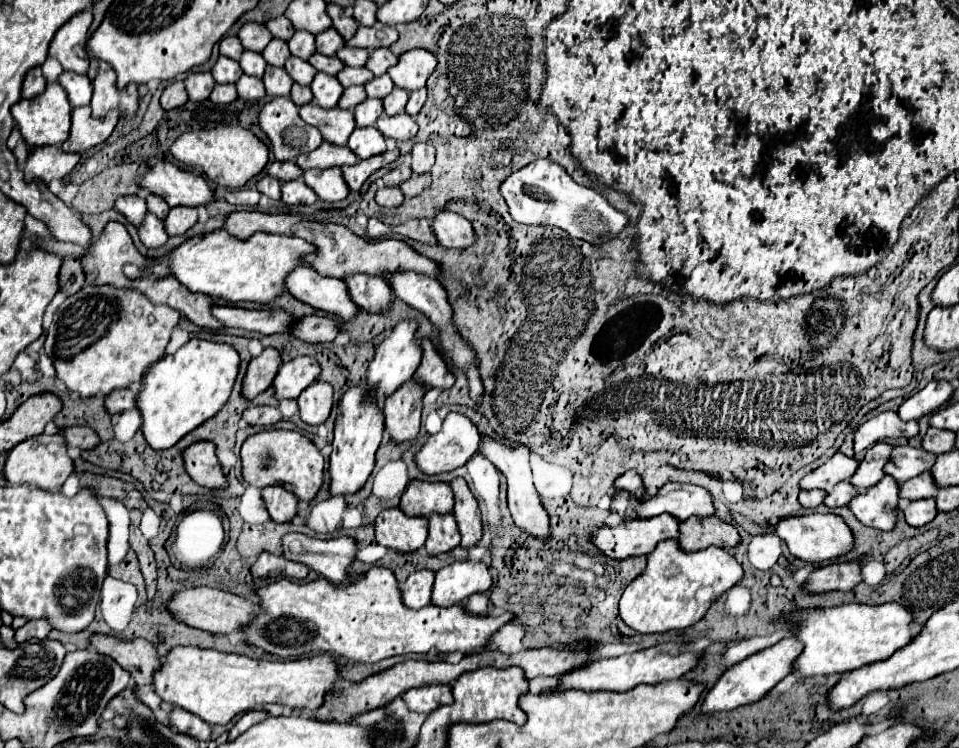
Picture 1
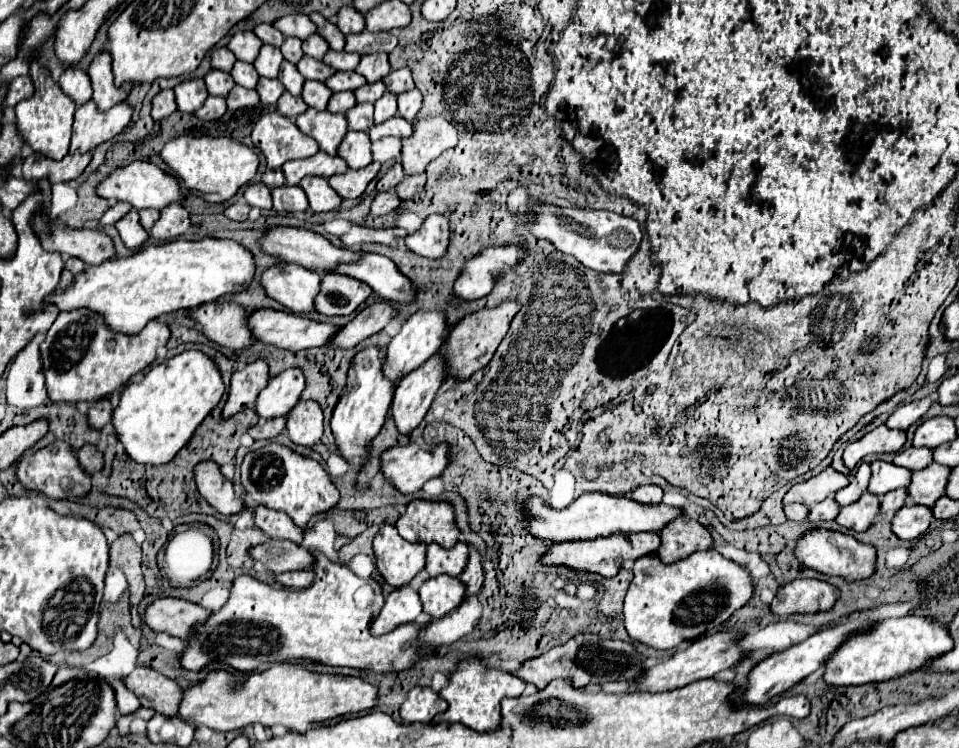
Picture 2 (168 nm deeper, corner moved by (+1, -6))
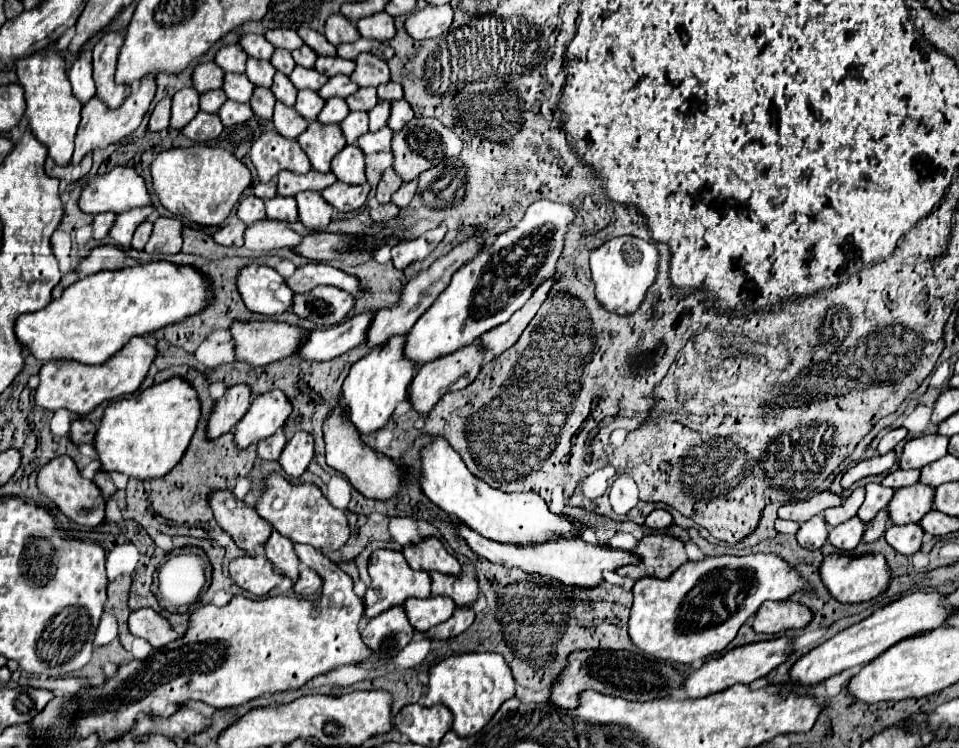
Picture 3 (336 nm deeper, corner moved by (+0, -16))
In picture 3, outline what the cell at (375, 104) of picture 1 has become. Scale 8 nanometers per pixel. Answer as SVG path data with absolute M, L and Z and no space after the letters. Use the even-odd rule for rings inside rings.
M349 112L349 116L341 122L341 130L347 138L347 144L357 144L357 138L369 130L367 122L367 112Z

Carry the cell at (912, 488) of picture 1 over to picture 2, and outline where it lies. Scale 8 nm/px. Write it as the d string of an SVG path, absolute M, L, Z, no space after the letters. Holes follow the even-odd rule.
M898 488L898 490L892 490L888 494L884 494L884 498L880 500L880 510L886 512L886 510L900 510L908 500L908 492L906 488Z

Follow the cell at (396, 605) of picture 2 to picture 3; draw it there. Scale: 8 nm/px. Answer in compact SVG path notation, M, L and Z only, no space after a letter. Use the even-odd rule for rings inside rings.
M393 606L371 618L361 632L361 640L373 650L377 658L397 656L411 642L411 636L413 626L409 624L401 606Z

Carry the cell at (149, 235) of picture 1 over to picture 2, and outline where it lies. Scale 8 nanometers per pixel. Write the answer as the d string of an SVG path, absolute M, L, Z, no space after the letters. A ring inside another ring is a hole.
M130 210L120 222L116 222L116 228L120 232L122 242L126 244L126 248L140 248L148 238L148 230L144 230L144 226L140 226L140 218L138 218L138 210Z

